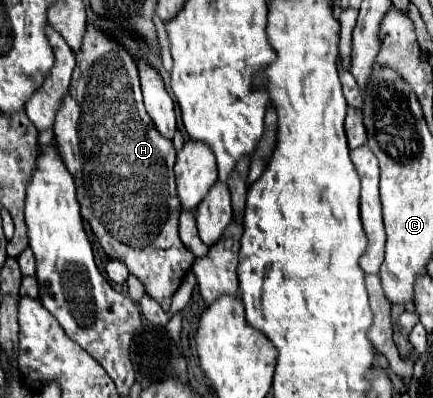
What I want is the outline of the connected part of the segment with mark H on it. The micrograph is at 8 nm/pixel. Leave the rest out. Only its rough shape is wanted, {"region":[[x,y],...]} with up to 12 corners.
{"region":[[88,22],[54,140],[82,218],[164,310],[194,260],[176,150]]}

